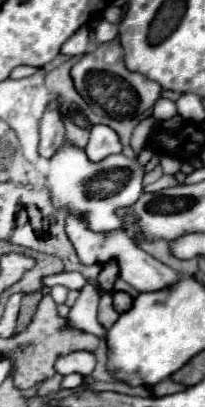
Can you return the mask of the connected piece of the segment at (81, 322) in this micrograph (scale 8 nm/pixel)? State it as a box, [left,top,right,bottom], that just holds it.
[67,304,107,338]

